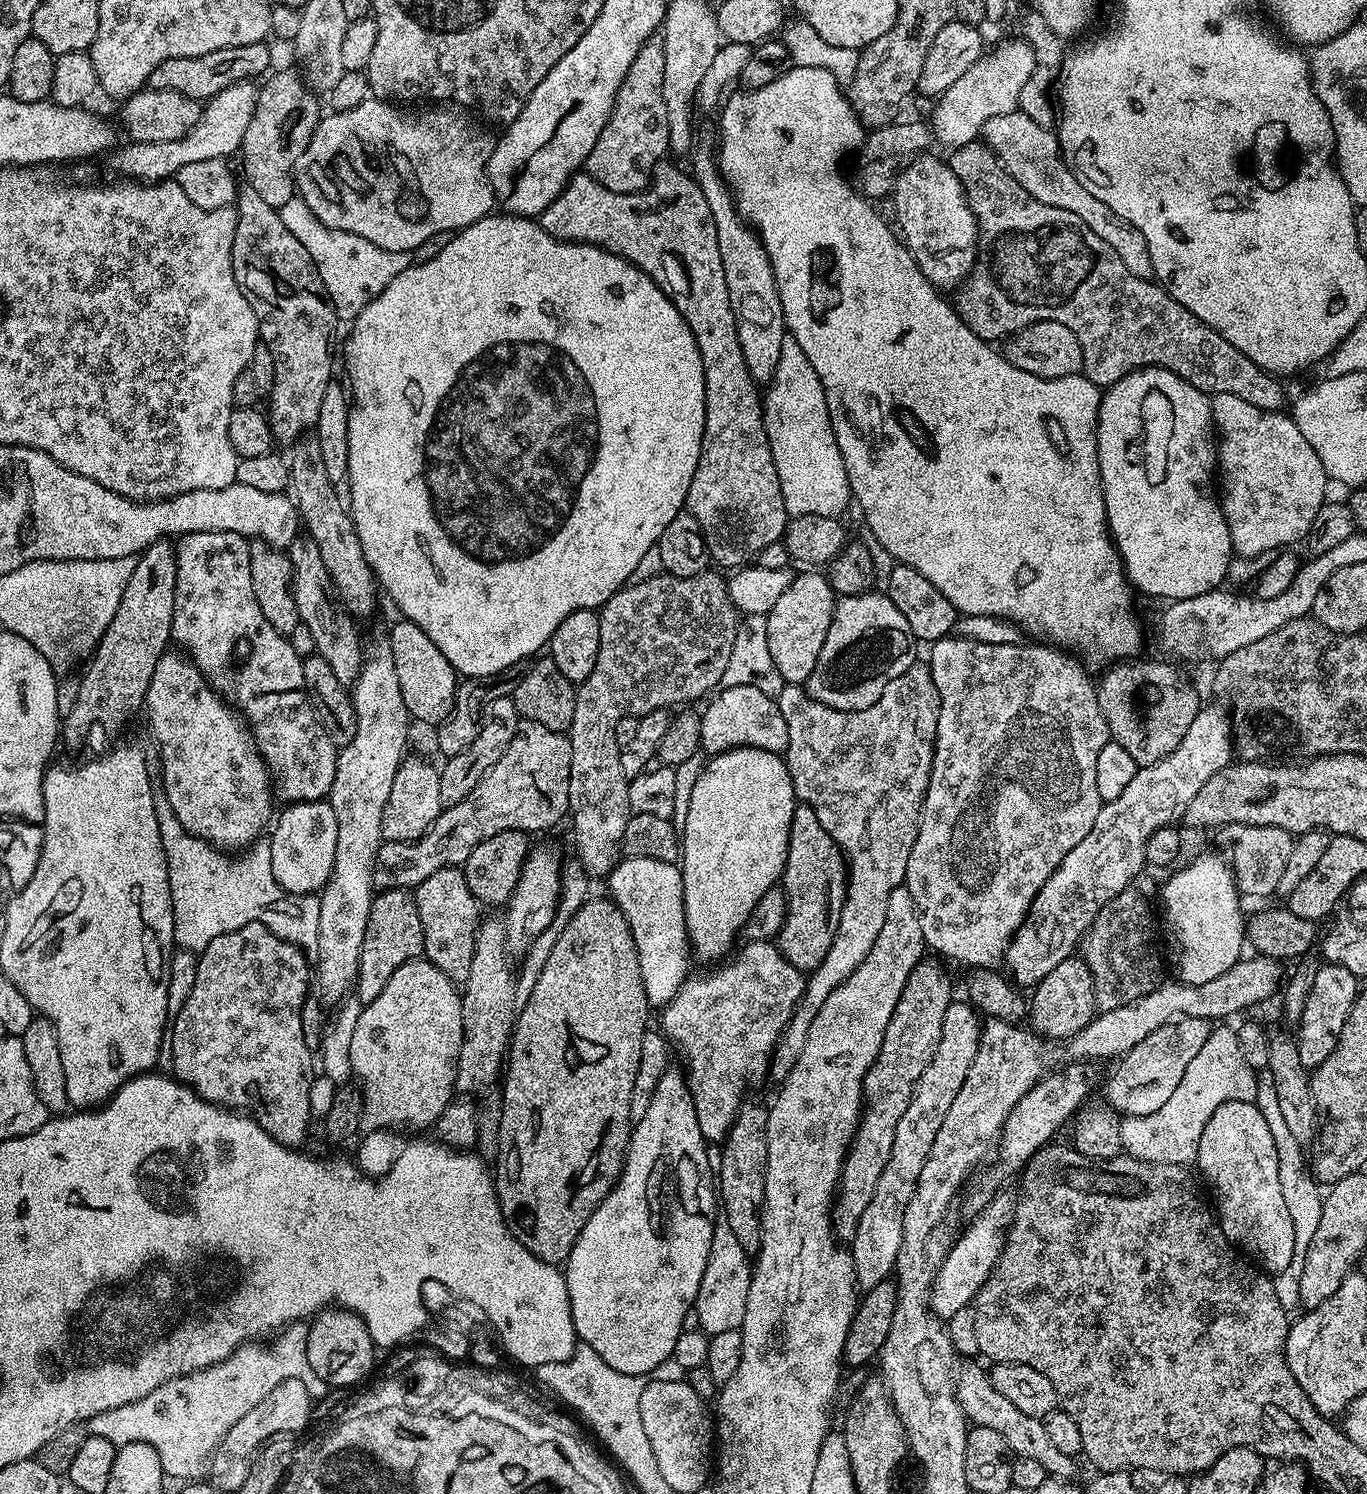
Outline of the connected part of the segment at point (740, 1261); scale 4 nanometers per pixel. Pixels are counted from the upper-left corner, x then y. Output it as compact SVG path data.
M717 1219L714 1226L714 1238L710 1242L710 1258L706 1258L706 1274L702 1274L702 1286L698 1286L698 1294L694 1305L694 1320L698 1323L699 1331L707 1334L709 1337L722 1334L726 1330L737 1330L744 1321L746 1314L746 1294L750 1290L752 1281L753 1265L750 1263L750 1253L734 1238L734 1230L730 1230L727 1220Z

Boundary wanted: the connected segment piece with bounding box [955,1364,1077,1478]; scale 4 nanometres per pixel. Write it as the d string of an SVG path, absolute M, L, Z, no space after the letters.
M968 1364L963 1368L964 1365L955 1377L956 1397L969 1421L975 1426L990 1426L990 1430L998 1430L998 1434L1006 1438L1006 1446L1010 1446L1016 1456L1036 1459L1048 1472L1049 1477L1072 1478L1076 1472L1077 1461L1071 1456L1061 1454L1050 1443L1043 1419L1022 1414L1022 1410L1018 1410L1014 1402L1008 1401L1003 1394L998 1394L998 1390L992 1385L991 1375L985 1369L983 1372L976 1364Z

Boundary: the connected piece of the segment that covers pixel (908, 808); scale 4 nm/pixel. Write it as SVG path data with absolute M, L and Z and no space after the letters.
M917 662L910 666L910 670L906 670L906 674L898 674L898 678L894 678L894 682L882 690L882 698L878 698L878 702L866 710L843 712L831 708L813 700L799 684L785 684L778 703L789 730L788 749L783 753L783 758L796 791L796 799L801 804L810 805L814 814L818 814L822 830L834 838L844 853L848 870L848 889L834 942L826 958L822 958L820 965L807 977L800 1004L776 1043L776 1051L772 1053L771 1079L782 1082L802 1052L814 1018L818 1010L822 1010L822 1002L826 1002L833 990L846 982L850 974L854 974L862 958L870 954L870 946L874 946L882 930L882 922L886 922L890 894L894 894L894 890L904 883L906 862L910 862L910 850L914 846L914 838L918 838L920 815L924 809L932 759L936 753L940 691L932 681L931 667L927 663Z

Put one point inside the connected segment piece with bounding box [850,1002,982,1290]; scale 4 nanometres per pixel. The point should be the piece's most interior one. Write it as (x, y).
(874, 1248)

